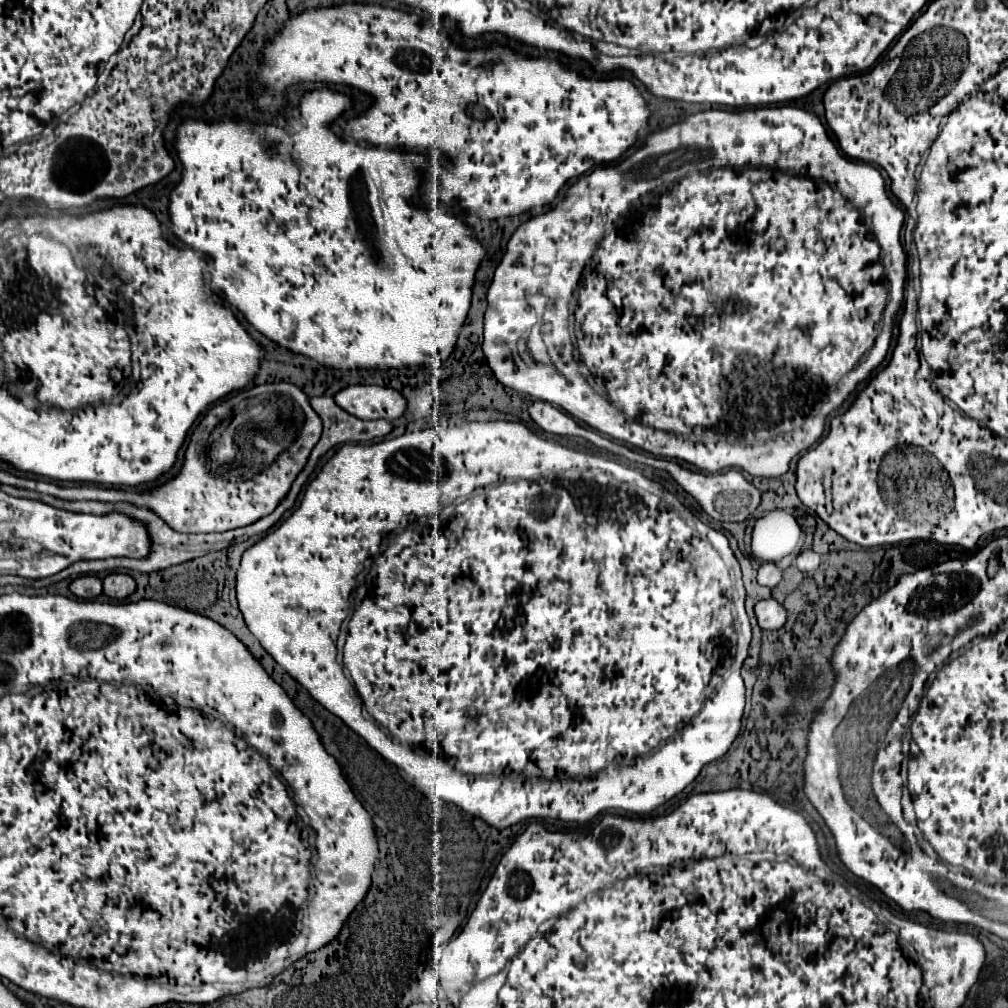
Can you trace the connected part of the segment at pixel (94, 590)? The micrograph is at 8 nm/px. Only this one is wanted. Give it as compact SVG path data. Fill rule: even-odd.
M84 575L84 577L78 577L70 583L70 591L72 591L72 595L76 595L80 599L92 601L102 593L102 581L98 577Z

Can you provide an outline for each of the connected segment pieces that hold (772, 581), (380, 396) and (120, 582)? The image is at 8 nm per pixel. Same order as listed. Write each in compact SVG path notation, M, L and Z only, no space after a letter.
M762 563L758 569L758 583L766 587L778 585L782 579L782 571L776 567L776 563Z
M352 385L334 395L336 405L346 413L372 421L372 419L398 419L406 411L406 399L388 387L378 385Z
M110 573L104 579L104 595L110 599L126 599L136 591L136 583L130 575L122 573Z

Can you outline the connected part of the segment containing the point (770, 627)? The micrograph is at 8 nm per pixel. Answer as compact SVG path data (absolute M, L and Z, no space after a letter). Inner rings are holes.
M762 599L754 605L754 613L758 619L758 625L766 631L774 631L780 629L786 621L786 609L774 601L774 599Z

